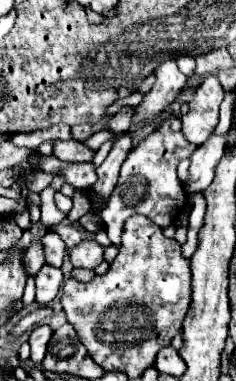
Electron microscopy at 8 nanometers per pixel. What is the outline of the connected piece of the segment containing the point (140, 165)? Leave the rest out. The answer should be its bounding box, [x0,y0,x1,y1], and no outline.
[98,115,196,247]

